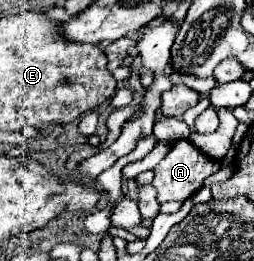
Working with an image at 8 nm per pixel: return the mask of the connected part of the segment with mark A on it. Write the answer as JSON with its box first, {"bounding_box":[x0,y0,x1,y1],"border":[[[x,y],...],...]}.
{"bounding_box":[152,140,220,204],"border":[[[188,140],[172,142],[168,154],[160,160],[158,166],[154,166],[152,186],[158,192],[158,202],[164,204],[164,202],[170,202],[170,200],[178,200],[178,202],[188,200],[196,190],[202,188],[204,178],[218,172],[218,168],[220,168],[218,162],[214,158],[210,158],[210,156],[204,156],[192,142],[188,142]]]}

